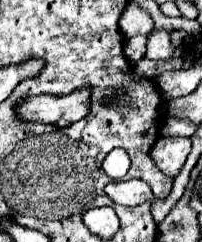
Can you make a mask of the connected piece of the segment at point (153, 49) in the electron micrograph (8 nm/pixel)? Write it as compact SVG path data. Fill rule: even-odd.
M152 30L148 36L148 52L146 58L150 60L168 60L174 54L174 46L170 44L170 32L166 30Z

